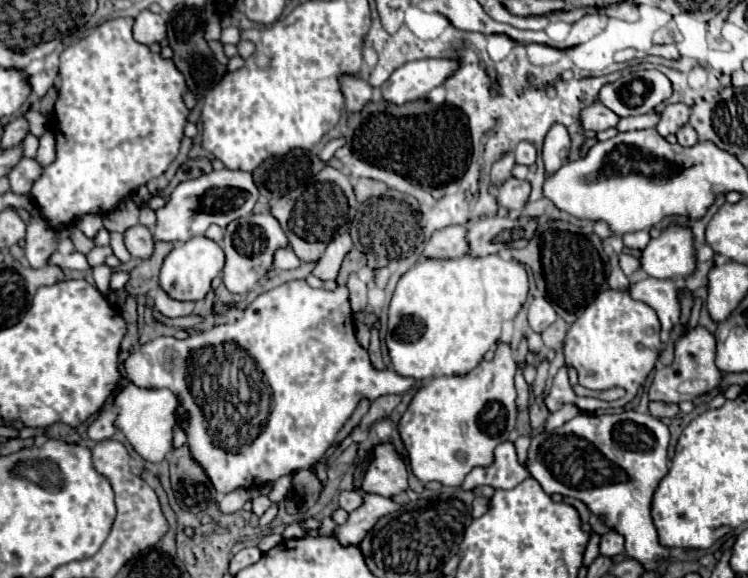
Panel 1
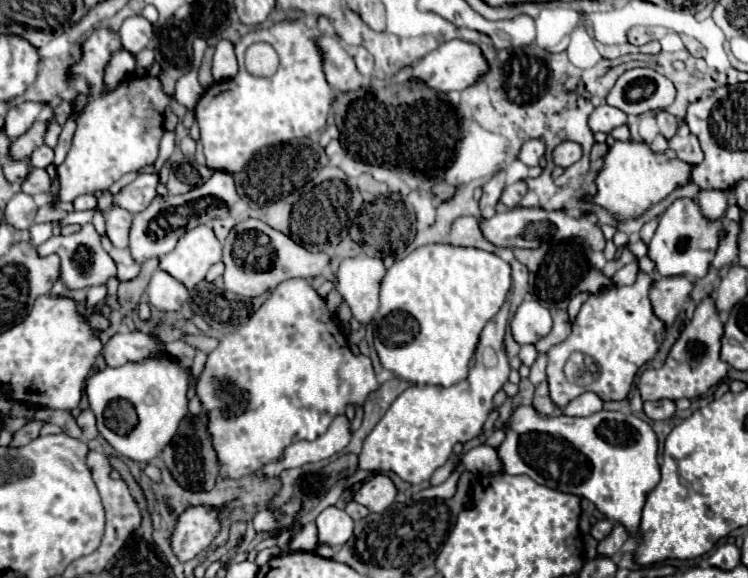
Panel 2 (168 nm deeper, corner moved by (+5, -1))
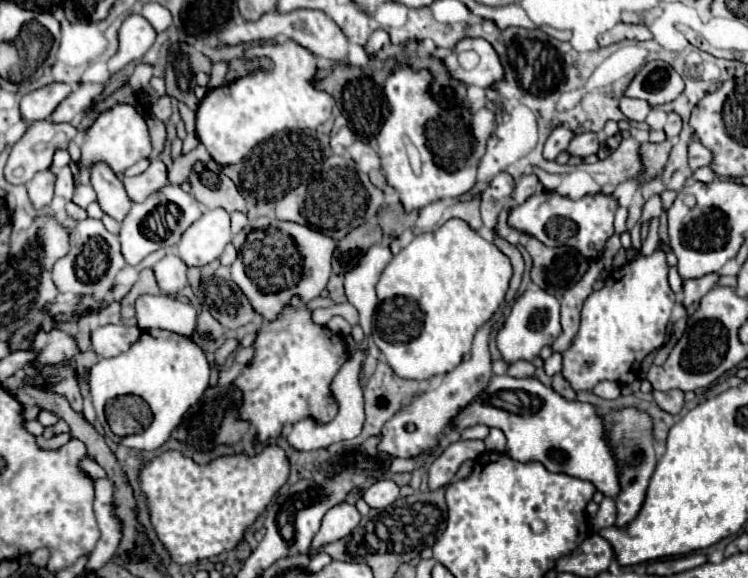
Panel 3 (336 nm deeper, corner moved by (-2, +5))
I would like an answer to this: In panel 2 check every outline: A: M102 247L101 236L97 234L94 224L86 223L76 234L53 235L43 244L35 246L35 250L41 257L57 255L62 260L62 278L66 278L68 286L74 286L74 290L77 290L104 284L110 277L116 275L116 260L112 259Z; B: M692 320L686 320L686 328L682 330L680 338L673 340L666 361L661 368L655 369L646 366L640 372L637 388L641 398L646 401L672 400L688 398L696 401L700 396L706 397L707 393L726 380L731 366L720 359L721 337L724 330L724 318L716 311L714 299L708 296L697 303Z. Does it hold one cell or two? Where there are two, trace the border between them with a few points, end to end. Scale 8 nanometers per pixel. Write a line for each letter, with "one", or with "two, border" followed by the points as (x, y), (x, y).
A: one
B: one

